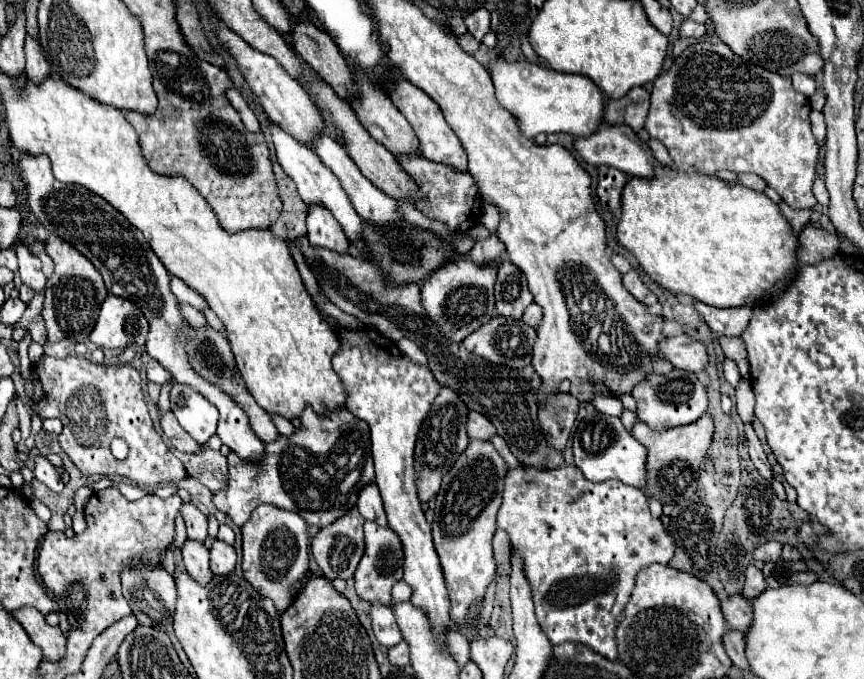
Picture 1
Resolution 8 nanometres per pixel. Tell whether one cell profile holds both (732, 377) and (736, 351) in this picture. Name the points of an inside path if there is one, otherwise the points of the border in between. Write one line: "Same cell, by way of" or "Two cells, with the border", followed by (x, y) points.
Two cells, with the border (722, 357), (728, 357), (729, 359), (735, 361), (739, 373), (742, 375), (742, 378)

